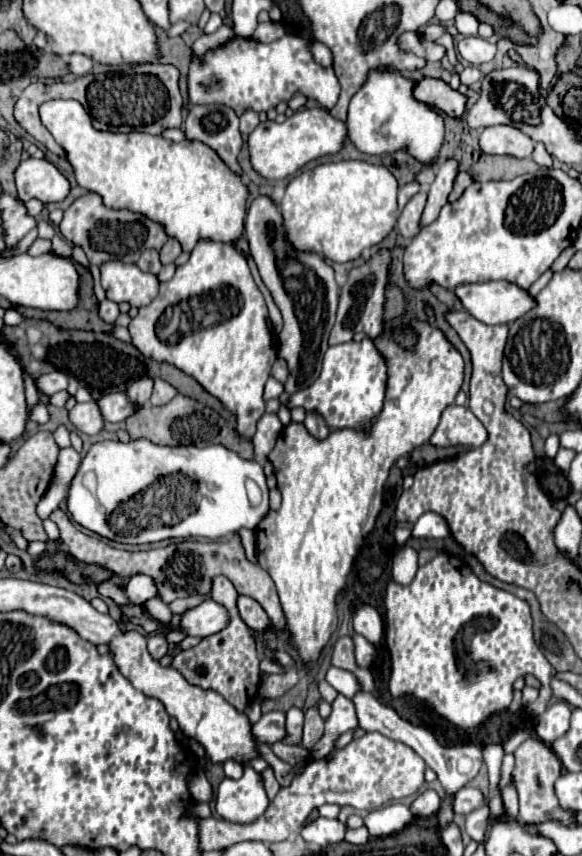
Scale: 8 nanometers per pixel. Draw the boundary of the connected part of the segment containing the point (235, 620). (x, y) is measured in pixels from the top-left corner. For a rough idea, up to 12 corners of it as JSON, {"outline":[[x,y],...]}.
{"outline":[[216,576],[212,598],[228,628],[180,650],[172,668],[220,692],[236,710],[258,694],[252,630],[238,616],[238,592]]}

